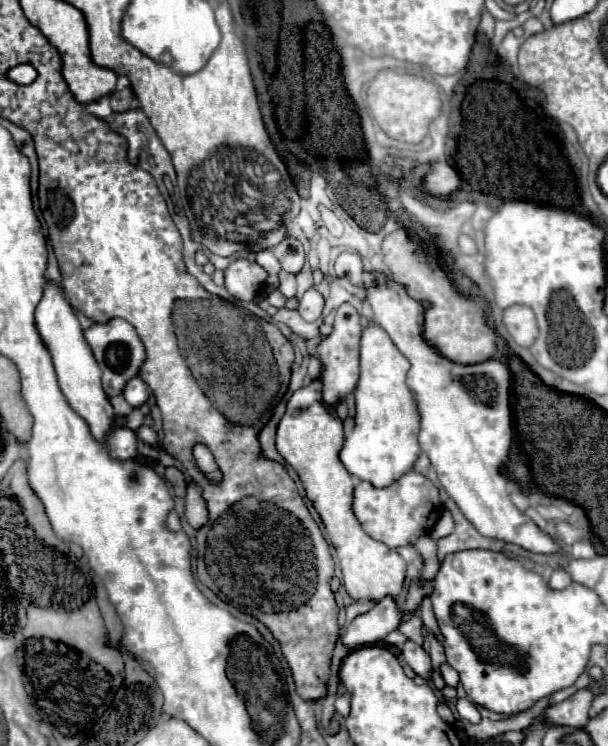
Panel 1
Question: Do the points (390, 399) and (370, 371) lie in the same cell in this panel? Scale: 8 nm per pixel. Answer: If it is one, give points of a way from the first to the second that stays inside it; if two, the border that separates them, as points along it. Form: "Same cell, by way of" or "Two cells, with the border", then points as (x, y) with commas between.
Same cell, by way of (392, 376)

